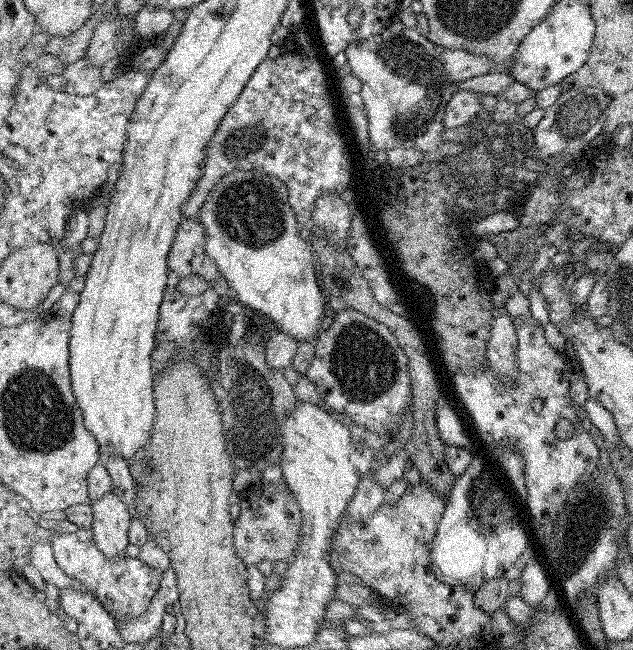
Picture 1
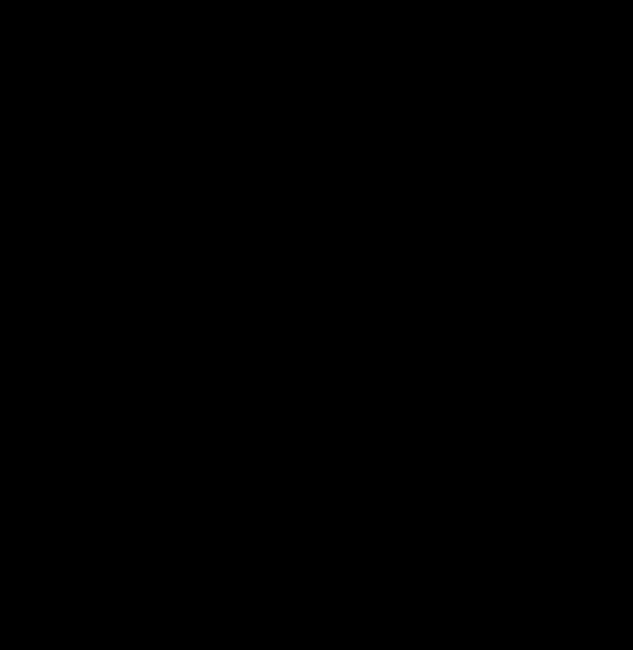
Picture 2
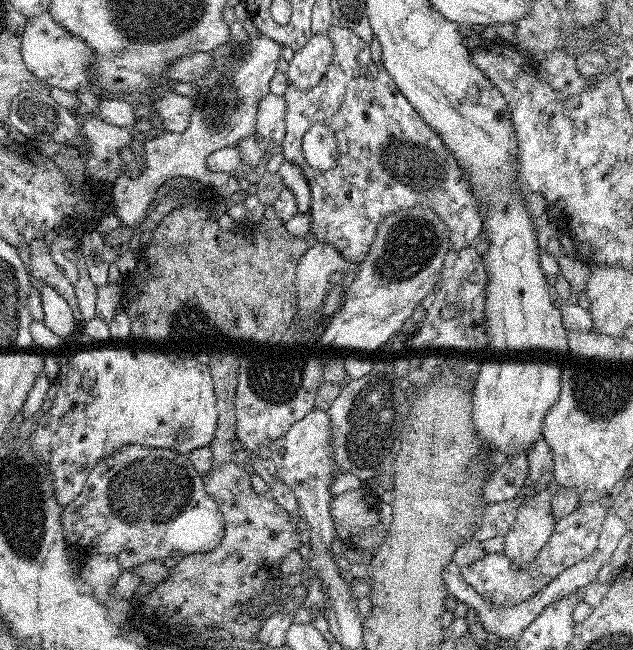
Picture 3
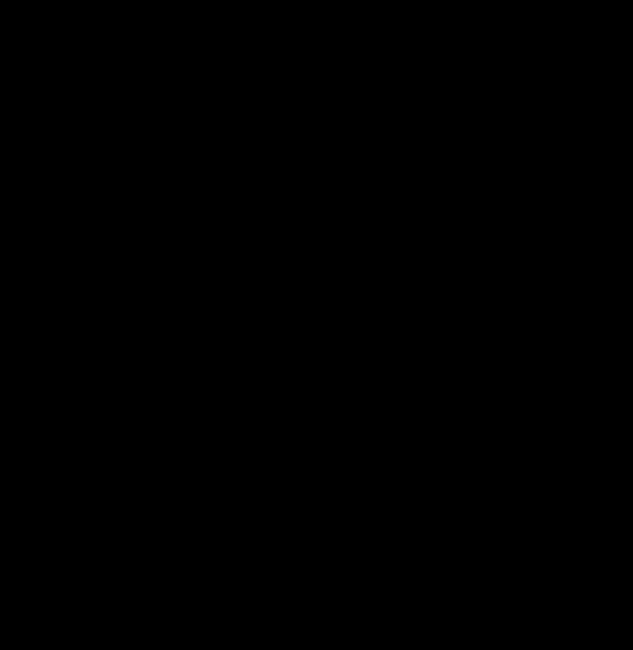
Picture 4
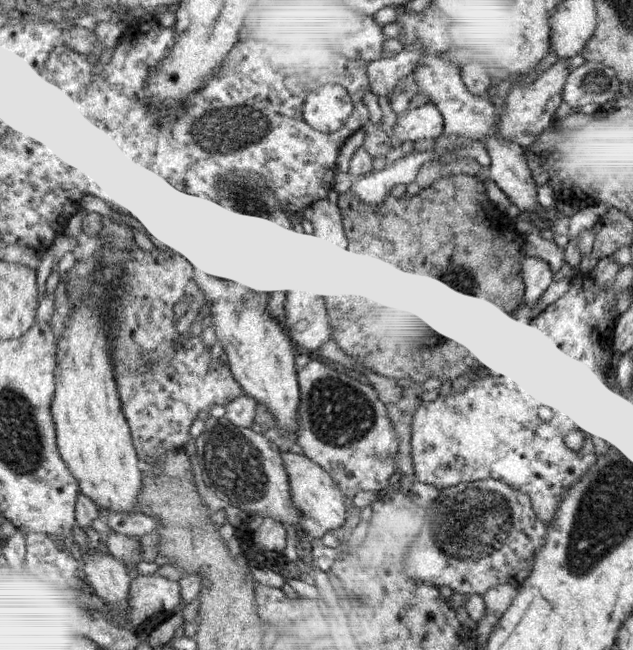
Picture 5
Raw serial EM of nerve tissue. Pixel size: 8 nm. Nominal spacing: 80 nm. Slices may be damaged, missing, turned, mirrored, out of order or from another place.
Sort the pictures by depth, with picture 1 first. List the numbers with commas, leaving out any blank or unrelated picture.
1, 3, 5

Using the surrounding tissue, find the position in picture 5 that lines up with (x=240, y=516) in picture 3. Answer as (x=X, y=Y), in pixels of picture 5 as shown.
(x=383, y=550)

